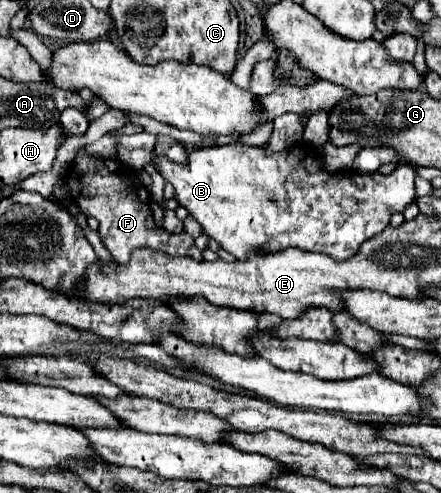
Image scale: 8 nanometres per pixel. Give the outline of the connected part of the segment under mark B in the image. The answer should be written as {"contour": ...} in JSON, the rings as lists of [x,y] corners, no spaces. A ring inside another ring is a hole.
{"contour":[[[282,114],[282,116],[278,116],[276,120],[274,120],[274,130],[272,130],[272,136],[270,136],[270,140],[262,146],[262,148],[258,148],[258,146],[244,146],[244,144],[238,144],[238,142],[234,142],[234,144],[226,144],[226,146],[208,146],[208,148],[200,148],[200,150],[196,150],[196,152],[192,152],[190,154],[190,162],[186,164],[186,166],[182,166],[182,164],[174,164],[174,162],[170,162],[168,158],[156,158],[154,156],[154,162],[156,162],[156,170],[164,176],[164,180],[166,182],[170,182],[174,188],[176,188],[176,199],[172,198],[168,200],[168,208],[170,210],[176,210],[178,208],[178,202],[182,204],[182,206],[186,206],[188,208],[188,212],[200,222],[200,226],[202,226],[202,230],[212,238],[212,240],[216,240],[226,252],[230,252],[230,254],[234,254],[238,260],[246,260],[250,254],[274,254],[274,252],[280,252],[280,250],[286,250],[288,246],[294,246],[294,248],[300,248],[300,250],[310,250],[310,252],[322,252],[322,254],[328,254],[328,256],[332,256],[332,258],[336,258],[336,260],[346,260],[346,258],[352,258],[356,252],[358,252],[358,248],[366,242],[366,240],[370,240],[374,234],[378,234],[380,230],[384,230],[386,228],[386,224],[390,222],[390,216],[394,214],[394,212],[402,212],[404,210],[404,206],[408,206],[408,204],[412,204],[412,200],[414,200],[414,196],[416,196],[416,192],[414,192],[414,166],[410,166],[410,164],[398,164],[398,168],[392,172],[392,174],[388,174],[388,176],[384,176],[384,174],[380,174],[380,172],[374,172],[374,174],[328,174],[328,172],[324,172],[322,168],[320,168],[320,160],[318,160],[318,154],[314,152],[314,148],[310,148],[308,144],[298,144],[298,146],[294,146],[296,142],[300,142],[302,140],[302,132],[304,132],[304,128],[306,128],[306,122],[304,122],[304,116],[302,114]]]}

